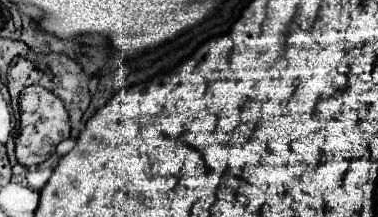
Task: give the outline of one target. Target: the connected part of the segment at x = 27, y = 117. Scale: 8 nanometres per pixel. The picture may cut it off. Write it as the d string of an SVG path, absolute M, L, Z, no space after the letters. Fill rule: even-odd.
M40 86L24 88L20 94L20 134L16 138L16 160L22 166L36 166L46 162L56 146L70 136L70 120L64 102Z

